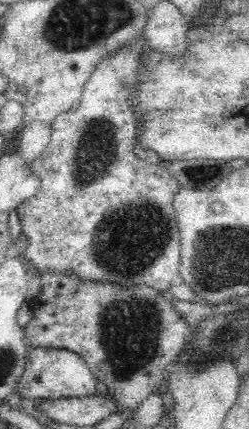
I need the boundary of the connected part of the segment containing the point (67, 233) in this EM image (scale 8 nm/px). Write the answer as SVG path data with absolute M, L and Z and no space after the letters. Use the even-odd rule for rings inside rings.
M141 33L123 49L117 49L99 61L83 86L75 108L59 113L53 119L47 149L30 163L31 172L41 180L41 187L16 211L28 242L22 255L26 263L34 265L34 273L62 271L65 275L74 273L82 279L108 281L125 287L144 283L166 293L179 276L182 248L172 207L175 194L180 191L179 184L157 163L141 160L133 152L137 118L129 93L139 87L137 71L144 43L144 33Z

